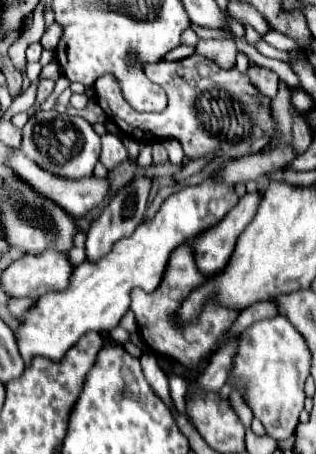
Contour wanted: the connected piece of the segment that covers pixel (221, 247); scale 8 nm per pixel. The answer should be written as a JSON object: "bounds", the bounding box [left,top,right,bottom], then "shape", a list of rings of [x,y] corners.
{"bounds":[192,190,262,278],"shape":[[[258,190],[248,194],[248,198],[242,198],[242,202],[238,202],[218,226],[206,230],[206,234],[200,234],[200,238],[194,238],[192,246],[196,250],[196,262],[202,274],[212,278],[228,266],[236,240],[256,216],[260,200],[262,196]]]}

